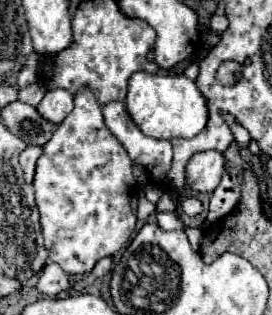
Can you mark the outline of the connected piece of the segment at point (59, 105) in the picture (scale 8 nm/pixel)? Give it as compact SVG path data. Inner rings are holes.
M54 88L48 90L42 98L42 102L36 106L36 110L52 124L60 124L74 108L74 96L68 90Z

